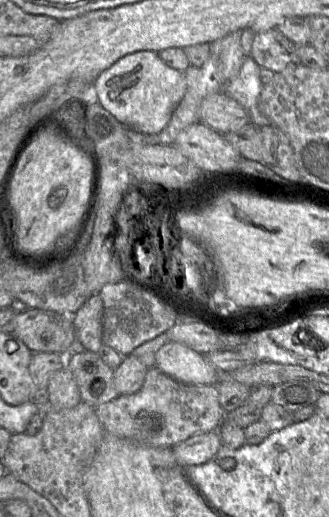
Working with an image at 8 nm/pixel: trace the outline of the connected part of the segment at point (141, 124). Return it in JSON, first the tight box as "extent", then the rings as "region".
{"extent":[93,51,187,134],"region":[[[137,51],[126,54],[93,81],[95,99],[124,126],[145,134],[157,134],[170,121],[172,113],[187,91],[184,71],[166,65],[157,52]]]}

